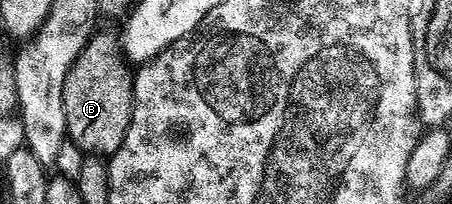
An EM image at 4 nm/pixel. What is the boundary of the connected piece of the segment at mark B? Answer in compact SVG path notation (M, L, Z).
M102 31L99 35L90 35L64 77L63 103L64 117L67 118L66 134L84 153L109 157L122 148L134 112L134 76L117 34L114 36L110 31Z

